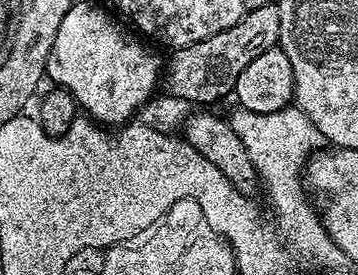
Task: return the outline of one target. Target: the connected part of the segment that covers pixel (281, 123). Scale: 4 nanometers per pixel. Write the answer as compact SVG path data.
M295 105L278 109L278 113L250 113L236 109L230 115L230 122L238 137L242 137L250 161L254 161L266 195L292 195L292 191L296 191L296 195L306 195L302 186L302 168L313 153L325 146L326 140L304 111Z

